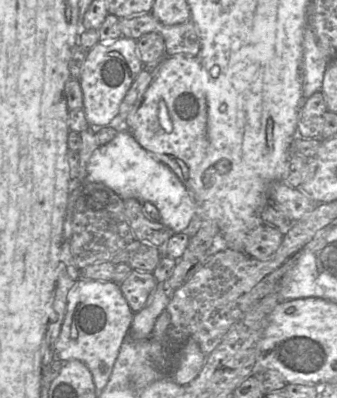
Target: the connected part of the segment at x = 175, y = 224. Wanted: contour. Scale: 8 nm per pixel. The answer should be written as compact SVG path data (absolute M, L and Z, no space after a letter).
M125 128L107 144L98 146L88 165L85 182L100 182L111 188L123 199L134 198L151 202L160 213L160 222L174 233L183 232L197 214L192 194L178 176L165 164L148 153Z

